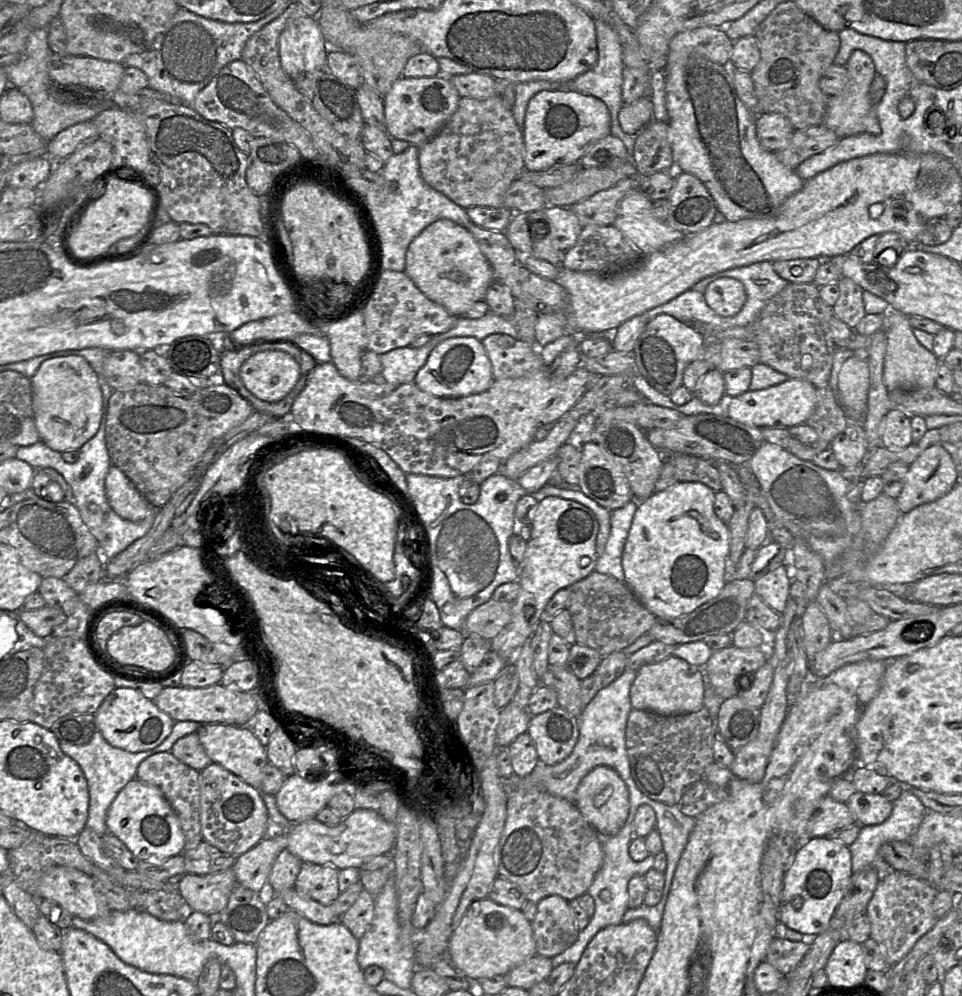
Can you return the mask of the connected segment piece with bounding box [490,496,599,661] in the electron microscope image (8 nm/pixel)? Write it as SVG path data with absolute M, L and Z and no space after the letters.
M554 496L539 500L530 528L525 556L518 564L520 592L512 604L511 620L490 641L491 650L508 661L513 660L520 647L530 639L537 624L546 618L545 607L553 595L595 571L598 558L598 521L588 507L576 501Z

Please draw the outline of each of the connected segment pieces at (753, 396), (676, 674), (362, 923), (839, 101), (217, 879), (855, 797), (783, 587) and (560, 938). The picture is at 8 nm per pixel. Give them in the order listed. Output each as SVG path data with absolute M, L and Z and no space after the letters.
M788 378L786 381L761 390L747 390L732 397L727 416L757 428L791 427L805 424L816 405L816 387L806 380Z
M674 655L661 662L642 666L630 687L630 702L633 709L646 710L670 716L697 712L703 708L704 681L702 670Z
M363 889L356 902L340 917L344 924L355 938L360 940L374 916L374 897Z
M862 50L852 52L847 64L848 82L841 93L829 96L824 125L831 129L839 138L868 133L879 135L881 127L876 115L876 106L869 96L871 83L876 75L871 57Z
M231 867L205 875L185 873L177 890L191 910L218 915L226 907L236 884Z
M856 791L846 803L856 819L856 824L862 826L883 823L890 817L893 809L893 803L882 794Z
M779 565L754 581L754 593L781 615L786 607L791 581L791 569Z
M558 895L537 903L531 926L536 955L550 959L572 946L579 935L569 902Z

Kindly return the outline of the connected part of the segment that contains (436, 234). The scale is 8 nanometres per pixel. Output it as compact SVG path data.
M445 218L431 223L411 242L404 271L430 300L455 316L461 316L476 302L485 301L487 289L495 281L493 268L473 235Z

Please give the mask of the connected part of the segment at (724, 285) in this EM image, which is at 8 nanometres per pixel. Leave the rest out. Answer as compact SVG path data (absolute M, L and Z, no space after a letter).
M722 277L711 282L703 293L707 305L723 317L736 315L746 302L744 285L734 279Z

